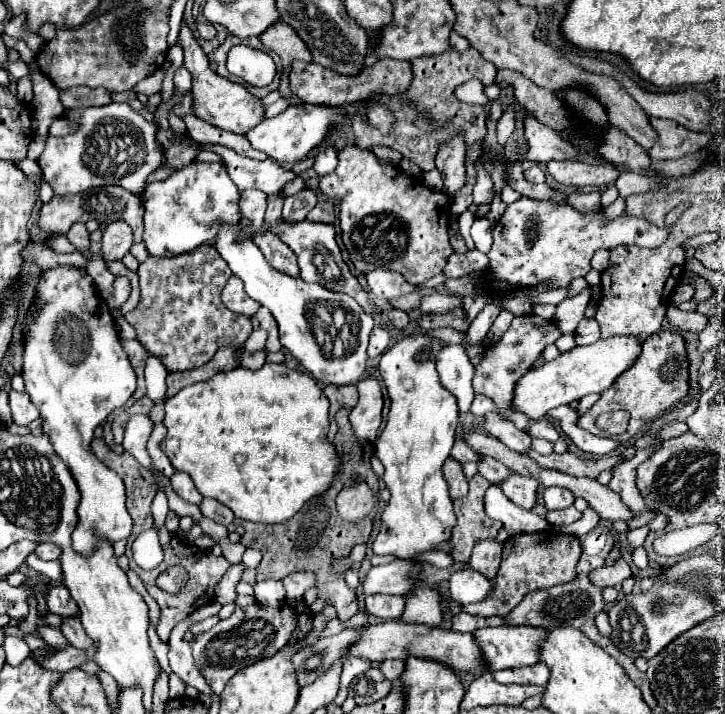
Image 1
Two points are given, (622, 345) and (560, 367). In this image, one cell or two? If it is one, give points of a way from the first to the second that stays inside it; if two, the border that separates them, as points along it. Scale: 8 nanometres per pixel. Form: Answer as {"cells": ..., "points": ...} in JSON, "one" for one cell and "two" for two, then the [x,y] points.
{"cells":"one","points":[[591,356]]}

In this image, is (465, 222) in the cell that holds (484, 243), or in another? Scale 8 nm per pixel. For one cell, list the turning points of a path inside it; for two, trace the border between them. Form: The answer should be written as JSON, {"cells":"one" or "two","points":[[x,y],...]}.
{"cells":"two","points":[[476,219],[475,222],[473,222],[473,226],[471,226],[471,238],[473,238],[473,242],[475,242],[476,249]]}

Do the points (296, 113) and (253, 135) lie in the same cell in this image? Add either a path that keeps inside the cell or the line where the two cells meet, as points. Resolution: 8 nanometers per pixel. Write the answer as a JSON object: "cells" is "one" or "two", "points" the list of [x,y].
{"cells":"one","points":[[274,127]]}

